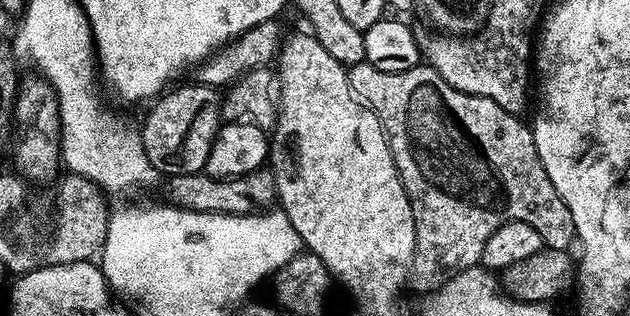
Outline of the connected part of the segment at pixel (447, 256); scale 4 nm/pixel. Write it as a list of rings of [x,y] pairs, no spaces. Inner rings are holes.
[[[363,62],[351,65],[347,69],[347,73],[352,95],[360,103],[365,104],[384,127],[384,133],[388,136],[388,145],[394,158],[394,166],[398,170],[400,181],[406,190],[406,198],[410,202],[410,210],[414,214],[416,245],[414,246],[410,280],[415,291],[417,288],[418,291],[424,292],[423,294],[431,294],[443,288],[445,284],[449,284],[456,276],[461,276],[463,272],[469,272],[470,269],[477,267],[482,258],[482,250],[486,246],[486,238],[490,238],[490,234],[494,234],[494,230],[498,230],[498,226],[502,226],[508,220],[526,222],[526,226],[534,226],[534,230],[538,230],[538,234],[549,248],[554,250],[567,249],[568,243],[574,235],[568,207],[566,202],[562,202],[558,190],[554,190],[554,182],[550,182],[550,174],[546,174],[546,166],[542,166],[542,158],[538,158],[538,150],[534,146],[531,127],[525,121],[523,124],[519,115],[502,110],[502,106],[498,106],[498,102],[490,102],[490,98],[482,98],[454,90],[454,86],[450,86],[439,74],[427,66],[417,66],[405,72],[383,72],[373,64]]]

